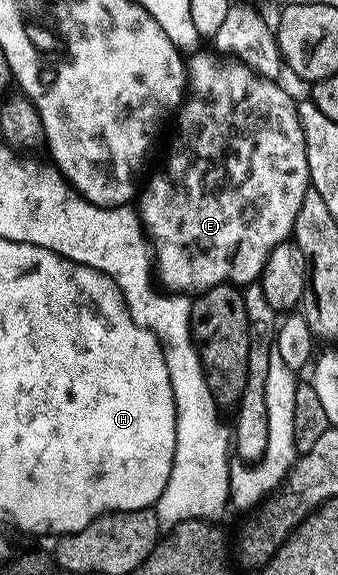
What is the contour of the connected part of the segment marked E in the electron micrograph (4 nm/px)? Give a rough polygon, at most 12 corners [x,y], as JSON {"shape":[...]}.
{"shape":[[192,52],[157,281],[258,282],[309,188],[296,102]]}

